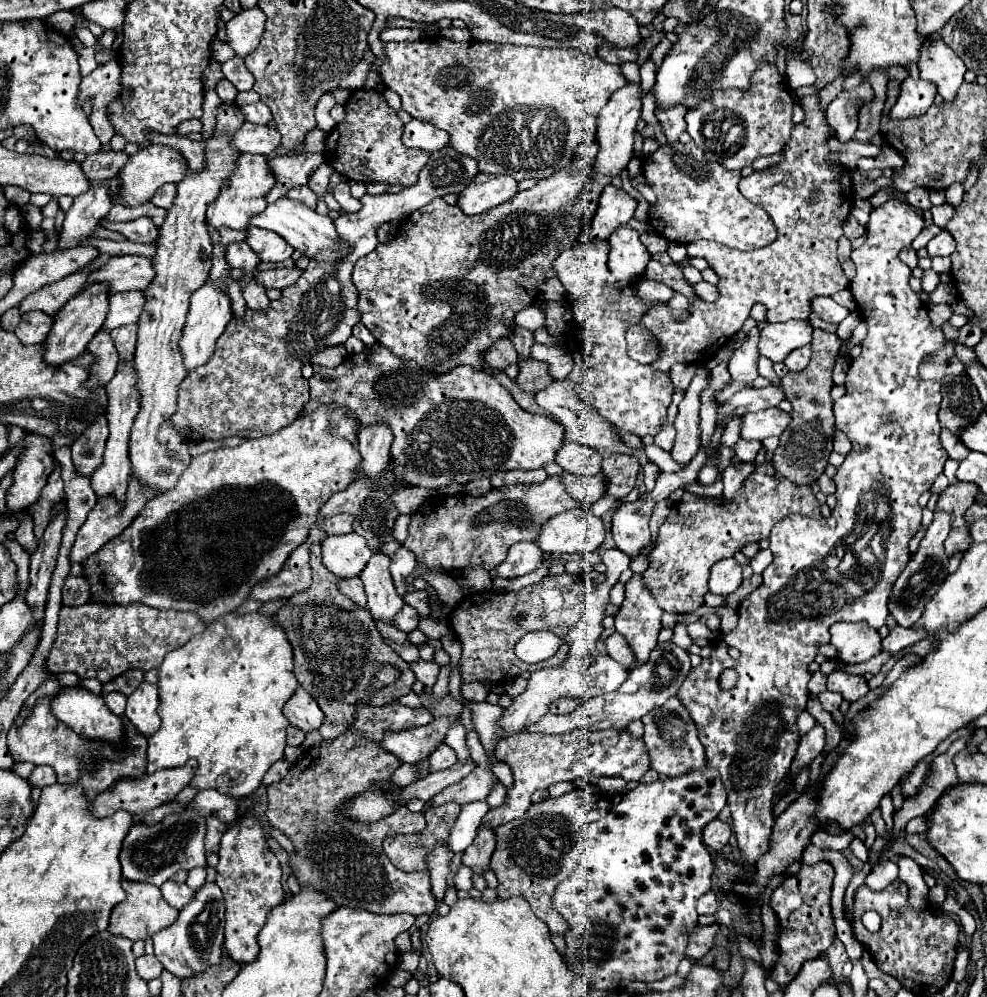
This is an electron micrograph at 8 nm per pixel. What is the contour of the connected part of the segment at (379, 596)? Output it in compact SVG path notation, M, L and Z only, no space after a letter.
M373 555L365 565L361 579L365 585L365 593L369 597L367 607L375 619L385 619L387 623L401 611L405 605L401 595L395 591L393 577L389 573L389 557L387 555Z

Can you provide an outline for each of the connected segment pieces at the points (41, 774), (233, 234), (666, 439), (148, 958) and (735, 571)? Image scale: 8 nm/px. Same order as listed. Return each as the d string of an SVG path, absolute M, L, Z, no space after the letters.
M37 765L29 777L31 787L45 787L57 783L57 775L49 765Z
M221 227L219 229L219 235L221 235L221 245L229 245L229 243L233 243L233 241L245 241L245 237L247 237L247 229L243 229L243 231L233 231L233 229L229 229L229 227Z
M665 421L661 433L655 435L655 445L661 447L663 451L671 451L671 447L673 447L673 437L675 437L675 433L673 433L673 425Z
M143 955L137 959L137 973L141 979L151 981L155 977L159 977L163 971L163 965L159 963L159 959L155 955Z
M733 557L717 561L711 567L711 577L709 577L709 591L717 595L729 595L741 585L741 567Z

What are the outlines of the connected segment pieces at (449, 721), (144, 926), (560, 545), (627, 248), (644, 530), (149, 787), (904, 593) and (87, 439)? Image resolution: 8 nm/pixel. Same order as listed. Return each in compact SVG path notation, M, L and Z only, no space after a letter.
M447 715L447 717L437 717L425 727L413 727L405 731L393 731L385 733L379 747L385 749L387 753L395 755L403 763L421 763L427 759L439 745L445 743L447 731L451 725L459 721L459 715Z
M123 881L123 889L127 893L127 899L117 905L111 913L111 921L109 921L109 933L113 935L121 935L127 937L131 941L145 941L149 937L153 937L157 931L165 929L167 925L171 925L179 911L173 909L161 895L159 887L153 887L149 883L133 883L133 881Z
M571 509L569 513L561 513L557 517L551 517L541 529L541 537L537 539L539 547L545 553L591 553L601 547L605 541L605 529L601 517L595 517L589 509Z
M629 225L617 229L609 239L609 269L617 279L633 281L643 275L651 255Z
M639 499L635 503L621 503L613 513L613 539L617 549L629 557L637 557L651 539L649 517L653 509L653 499Z
M187 761L183 767L175 767L175 769L163 769L163 771L157 771L157 773L151 773L147 775L147 779L127 779L127 781L117 781L117 785L113 785L111 791L107 793L101 793L95 797L93 801L93 815L97 817L107 817L107 815L113 815L115 811L123 809L123 811L129 811L131 815L141 815L143 811L149 811L149 809L155 809L163 803L169 803L177 797L177 793L187 787L193 779L197 771L197 761Z
M935 511L933 513L933 523L929 525L925 537L921 539L921 545L919 545L917 553L911 557L911 561L905 567L905 571L897 579L897 585L893 587L893 597L889 601L889 613L897 619L897 623L901 627L913 627L917 623L917 619L923 613L925 601L929 601L929 597L933 597L933 593L937 593L939 585L945 581L949 557L943 551L943 543L947 539L949 531L951 531L951 517L949 517L949 513Z
M101 415L77 441L73 441L73 465L79 475L91 477L91 473L101 465L107 437L107 417Z

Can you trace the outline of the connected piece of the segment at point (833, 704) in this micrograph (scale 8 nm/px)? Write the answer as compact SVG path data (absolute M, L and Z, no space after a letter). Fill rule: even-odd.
M823 691L823 693L819 693L817 697L819 697L819 701L821 701L821 707L823 707L825 711L829 711L829 713L837 711L839 705L841 705L841 701L843 701L843 697L841 697L839 693L831 693L831 691Z

